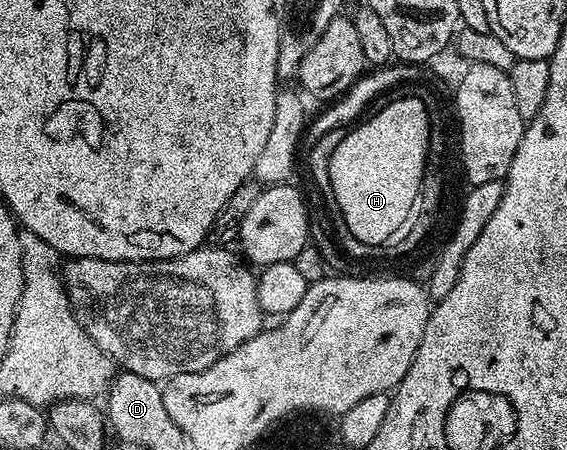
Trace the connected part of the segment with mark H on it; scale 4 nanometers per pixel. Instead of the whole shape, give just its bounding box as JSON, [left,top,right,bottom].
[329,95,430,247]

